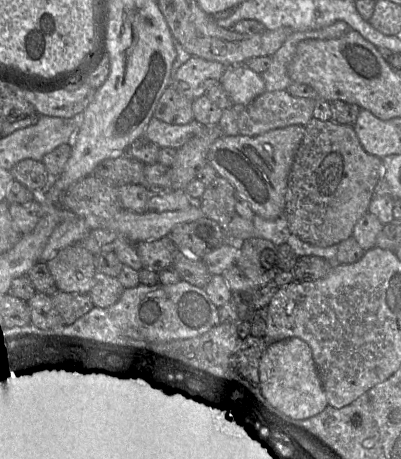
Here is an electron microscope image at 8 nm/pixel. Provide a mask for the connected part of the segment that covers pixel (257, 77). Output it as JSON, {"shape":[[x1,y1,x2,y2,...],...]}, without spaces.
{"shape":[[245,65,227,66,220,83,237,106,246,105,265,91,262,75]]}

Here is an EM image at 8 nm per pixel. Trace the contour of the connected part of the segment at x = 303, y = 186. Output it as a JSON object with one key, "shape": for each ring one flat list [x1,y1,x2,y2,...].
{"shape":[[312,117,305,125,304,137,288,175,283,217,289,232,321,247,337,245,353,237,355,225,369,211,370,203,375,196,375,187,381,179,383,179,382,159,365,151,353,126]]}

